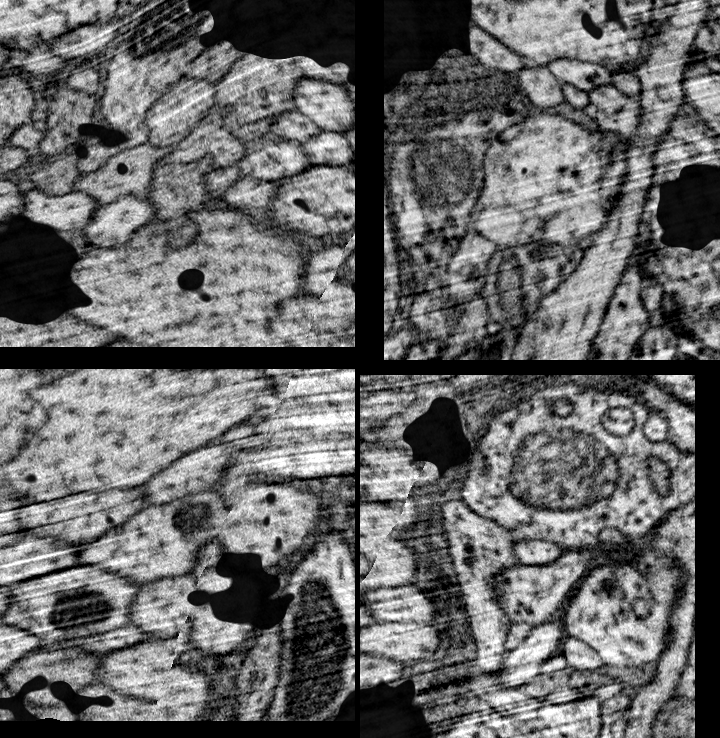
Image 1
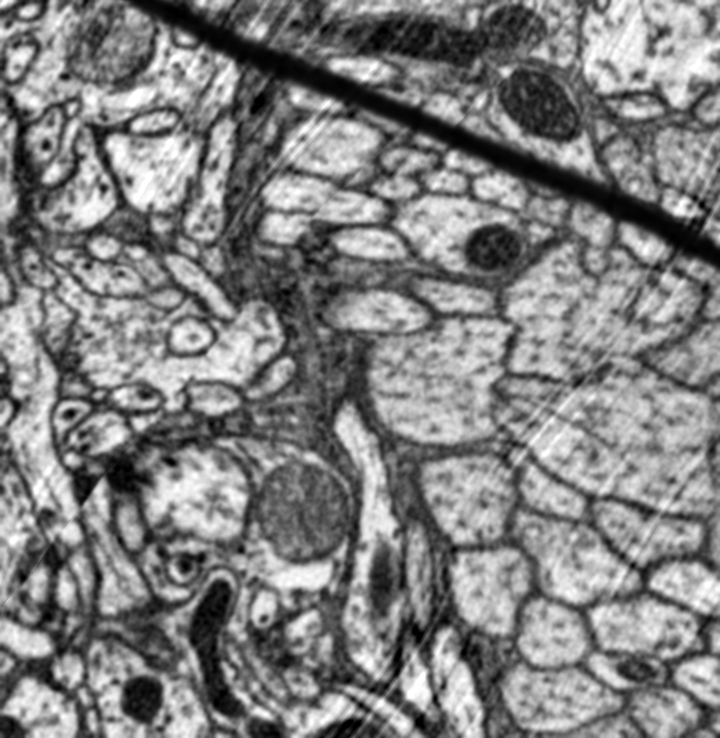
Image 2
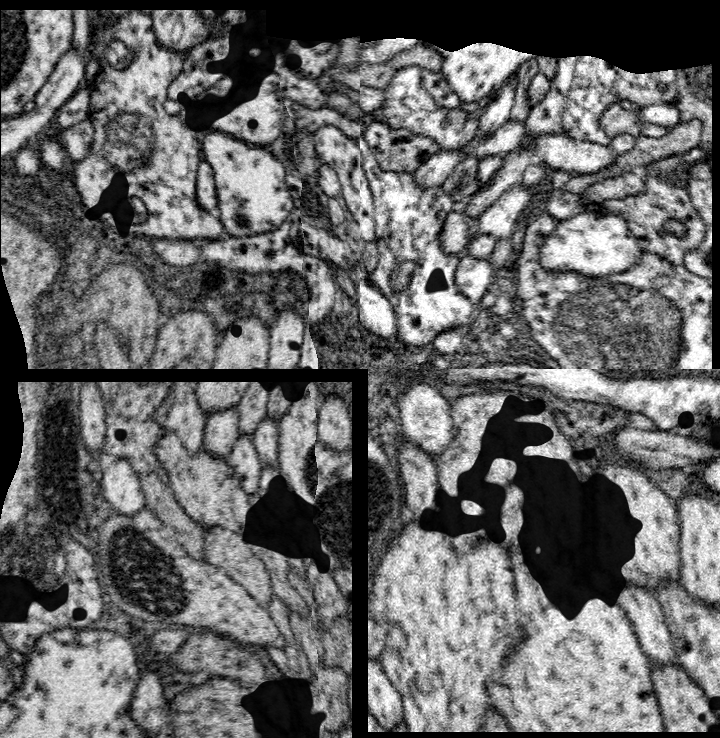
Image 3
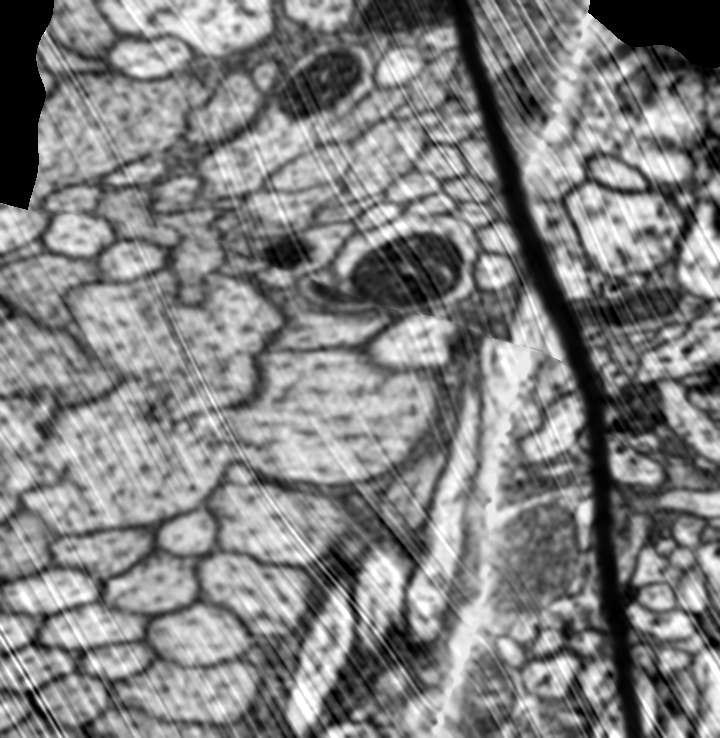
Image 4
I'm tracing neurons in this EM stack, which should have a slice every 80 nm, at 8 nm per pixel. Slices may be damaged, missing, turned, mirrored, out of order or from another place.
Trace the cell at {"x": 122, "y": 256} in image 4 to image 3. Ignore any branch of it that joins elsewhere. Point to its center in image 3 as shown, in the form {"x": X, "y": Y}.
{"x": 380, "y": 698}

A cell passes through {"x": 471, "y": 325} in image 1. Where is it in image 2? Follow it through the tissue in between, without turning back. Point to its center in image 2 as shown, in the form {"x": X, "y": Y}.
{"x": 260, "y": 672}

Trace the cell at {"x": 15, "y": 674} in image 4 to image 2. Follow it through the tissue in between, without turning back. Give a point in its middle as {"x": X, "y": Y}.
{"x": 716, "y": 683}

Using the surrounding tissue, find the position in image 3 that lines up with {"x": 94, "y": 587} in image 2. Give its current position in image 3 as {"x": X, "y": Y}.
{"x": 672, "y": 152}

